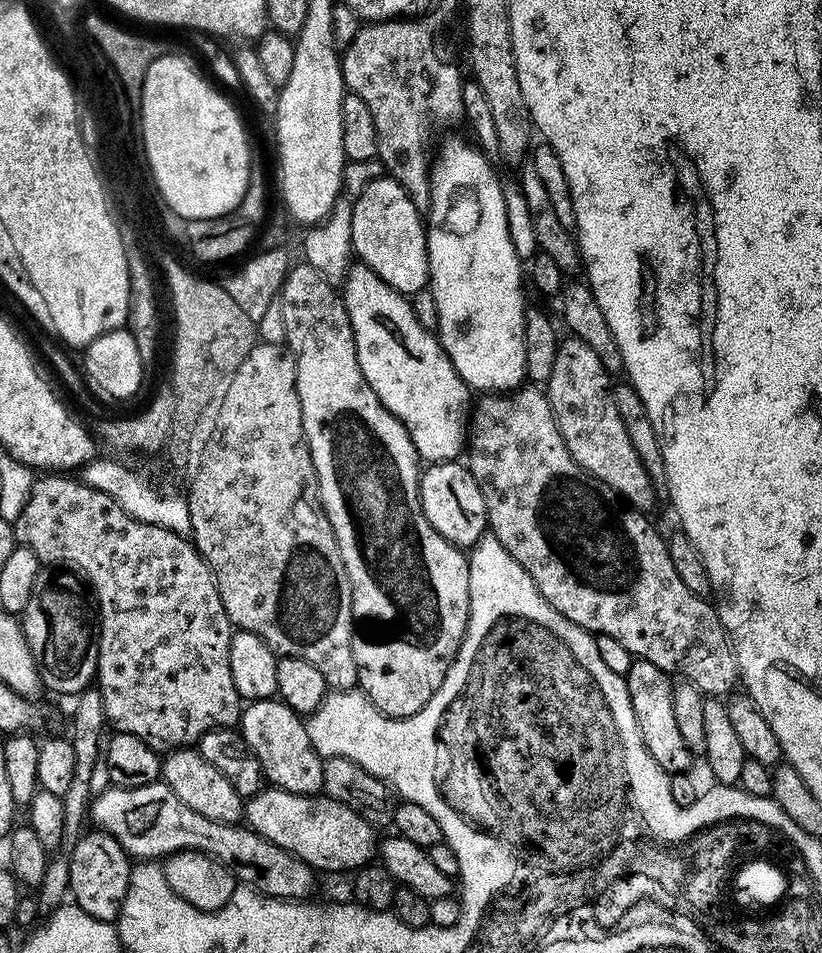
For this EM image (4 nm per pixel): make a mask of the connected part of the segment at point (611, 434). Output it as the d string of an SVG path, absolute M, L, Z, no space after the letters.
M575 338L561 339L546 391L558 430L570 454L578 466L582 466L594 478L606 482L606 486L614 489L616 495L633 509L655 509L657 490L642 466L642 458L638 458L638 450L630 446L630 437L626 435L626 426L622 426L622 418L618 418L618 406L614 406L611 395L613 386L598 354L594 354L586 342Z

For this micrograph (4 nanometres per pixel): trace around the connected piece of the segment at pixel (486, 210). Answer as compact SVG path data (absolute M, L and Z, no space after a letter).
M452 136L437 147L430 164L432 206L426 213L430 291L438 306L438 339L454 370L480 394L507 394L526 380L526 342L522 331L524 292L520 289L522 260L508 229L508 204L493 165L475 143Z

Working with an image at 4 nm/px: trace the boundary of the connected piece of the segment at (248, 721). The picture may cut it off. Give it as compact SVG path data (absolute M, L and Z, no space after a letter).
M278 698L251 701L242 711L239 731L255 751L265 779L288 793L317 795L322 790L323 759L313 748L305 721Z

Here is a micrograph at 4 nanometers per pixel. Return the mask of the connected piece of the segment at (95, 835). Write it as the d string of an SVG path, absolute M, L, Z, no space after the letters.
M91 831L82 834L69 855L69 893L72 896L100 896L100 910L95 913L96 918L115 923L120 917L126 890L129 889L132 860L118 840L108 832Z

